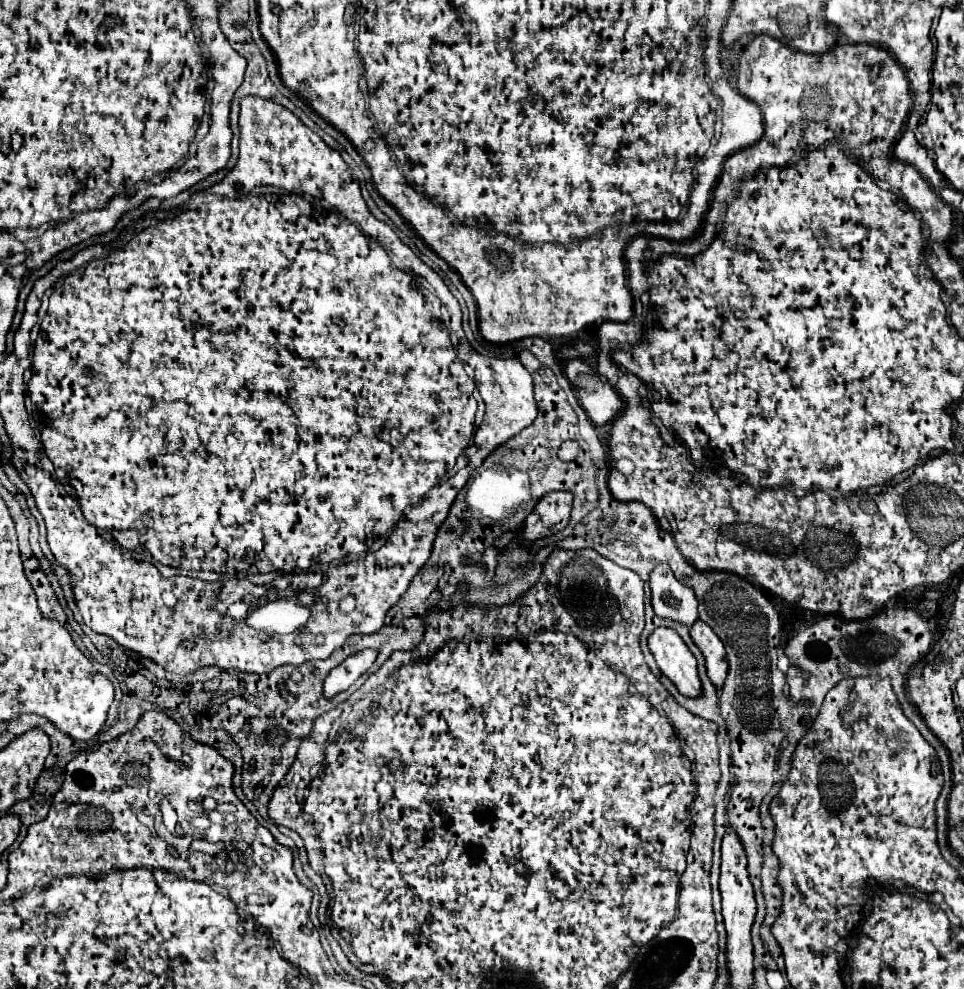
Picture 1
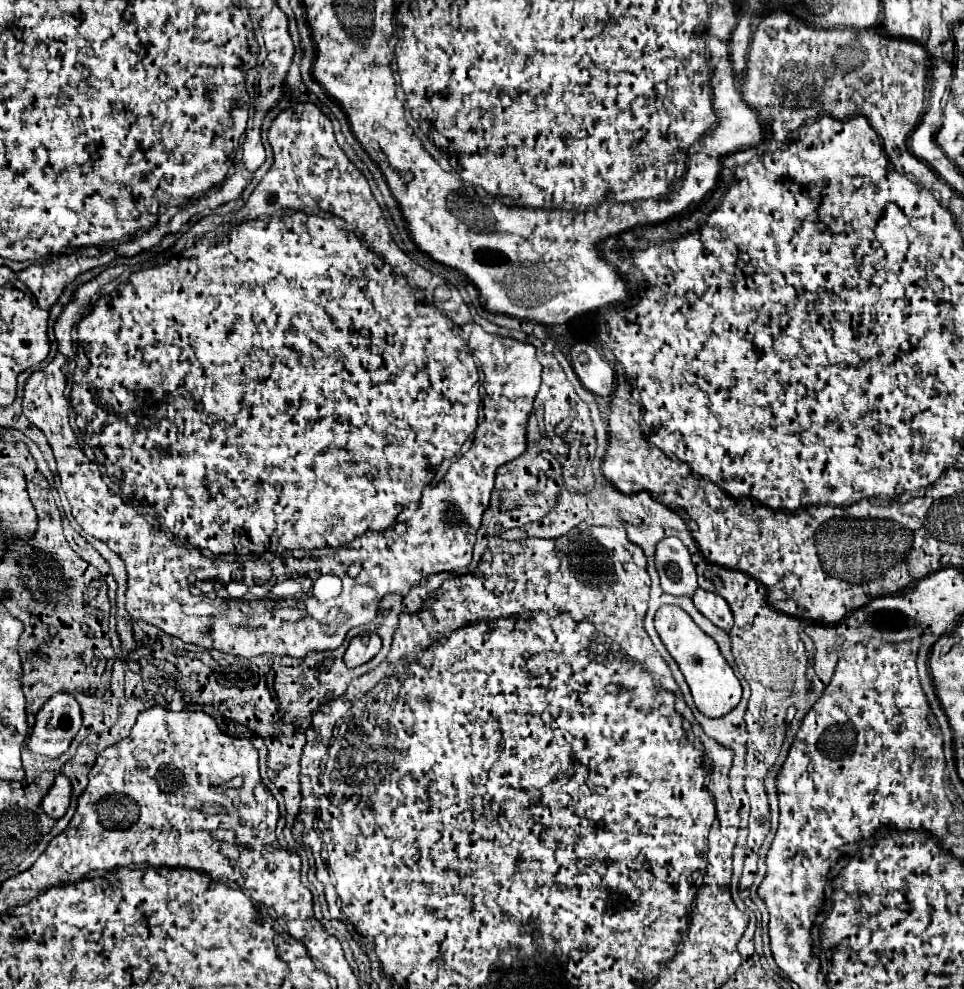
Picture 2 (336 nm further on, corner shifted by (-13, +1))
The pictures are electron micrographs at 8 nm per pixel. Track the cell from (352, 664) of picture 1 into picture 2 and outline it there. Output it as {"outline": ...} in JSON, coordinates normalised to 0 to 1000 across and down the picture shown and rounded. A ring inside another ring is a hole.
{"outline":[[[382,641],[380,649],[376,649],[376,643],[369,643],[361,651],[361,657],[357,661],[357,671],[361,675],[371,675],[382,667],[386,667],[392,659],[394,659],[394,645],[390,641]]]}

